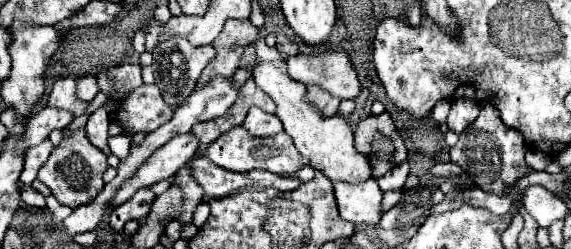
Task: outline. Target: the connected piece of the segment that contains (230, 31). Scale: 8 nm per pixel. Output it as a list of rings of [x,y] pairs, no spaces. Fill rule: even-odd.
[[[226,20],[224,30],[214,40],[216,58],[204,68],[198,86],[206,84],[214,76],[232,76],[248,46],[252,46],[256,40],[260,40],[260,28],[256,28],[250,20]]]

